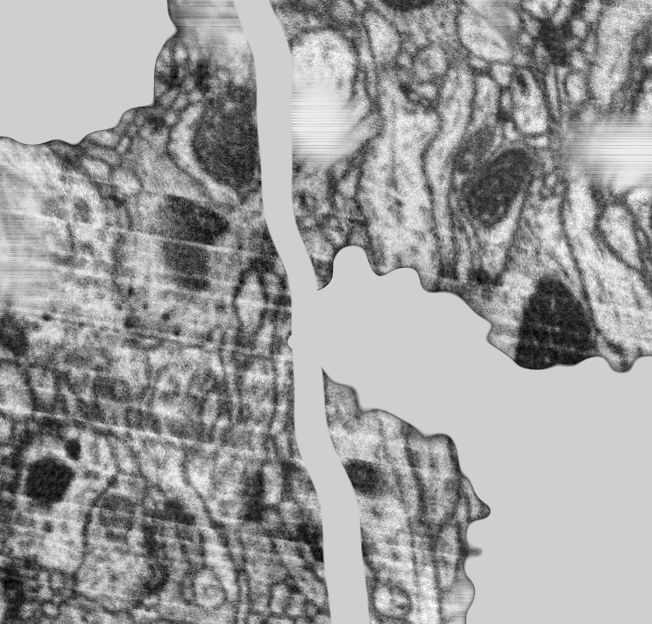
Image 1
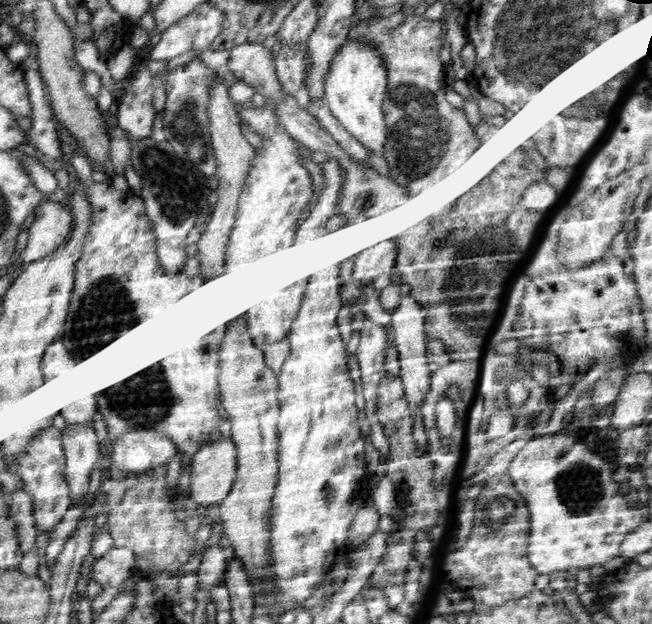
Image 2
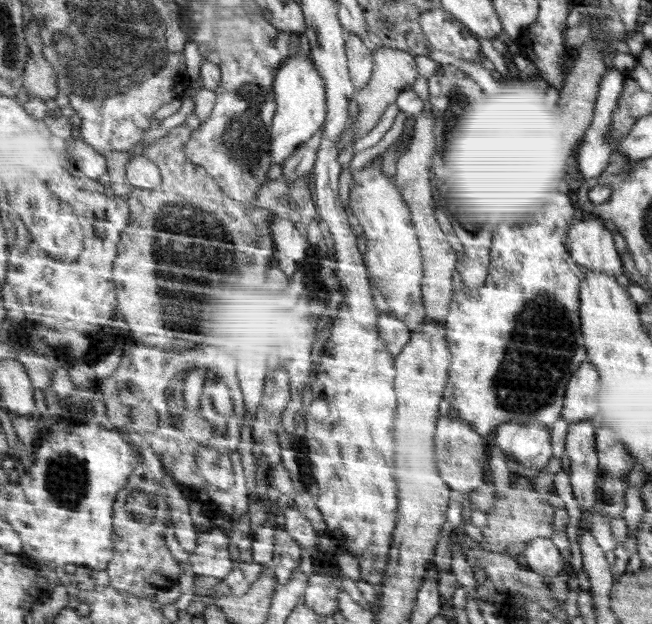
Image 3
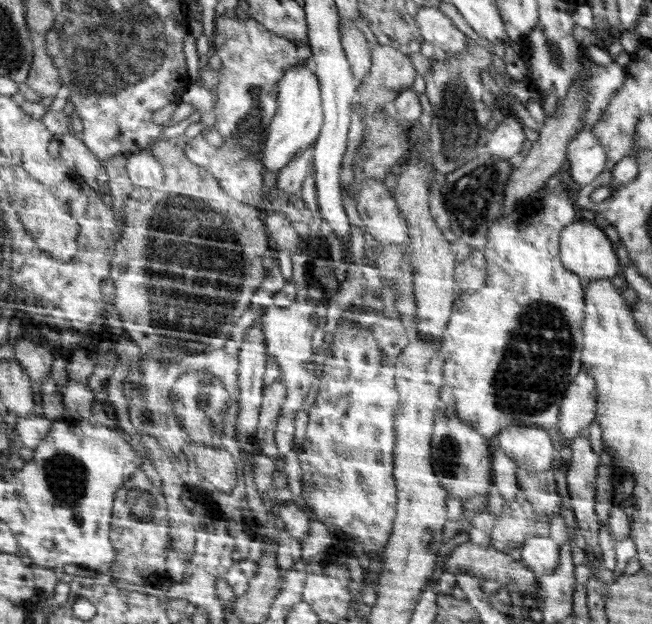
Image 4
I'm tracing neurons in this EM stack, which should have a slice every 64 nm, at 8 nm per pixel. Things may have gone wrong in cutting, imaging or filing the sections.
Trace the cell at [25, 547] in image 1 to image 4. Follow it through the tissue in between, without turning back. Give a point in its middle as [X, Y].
[61, 505]

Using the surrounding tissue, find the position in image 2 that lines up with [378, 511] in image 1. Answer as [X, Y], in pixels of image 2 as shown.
[308, 531]

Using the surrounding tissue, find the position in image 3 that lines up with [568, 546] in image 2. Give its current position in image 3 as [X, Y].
[74, 540]

